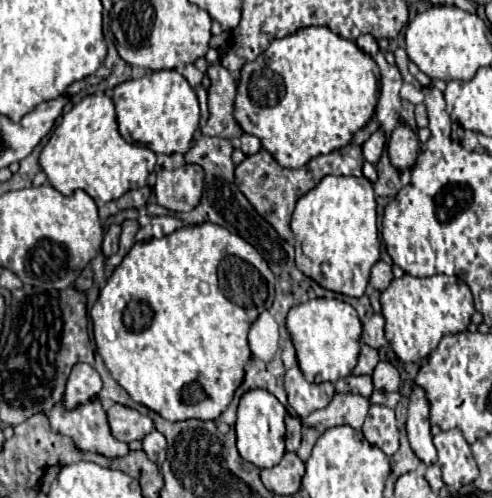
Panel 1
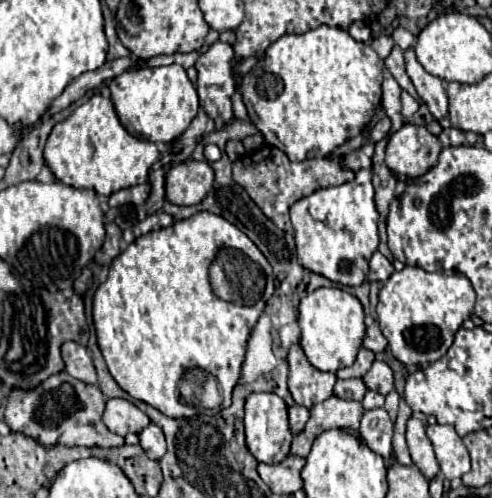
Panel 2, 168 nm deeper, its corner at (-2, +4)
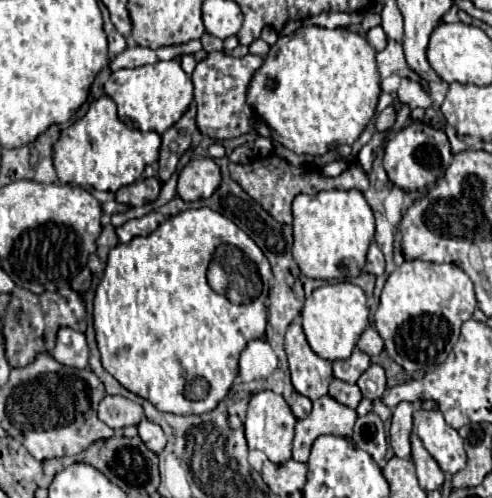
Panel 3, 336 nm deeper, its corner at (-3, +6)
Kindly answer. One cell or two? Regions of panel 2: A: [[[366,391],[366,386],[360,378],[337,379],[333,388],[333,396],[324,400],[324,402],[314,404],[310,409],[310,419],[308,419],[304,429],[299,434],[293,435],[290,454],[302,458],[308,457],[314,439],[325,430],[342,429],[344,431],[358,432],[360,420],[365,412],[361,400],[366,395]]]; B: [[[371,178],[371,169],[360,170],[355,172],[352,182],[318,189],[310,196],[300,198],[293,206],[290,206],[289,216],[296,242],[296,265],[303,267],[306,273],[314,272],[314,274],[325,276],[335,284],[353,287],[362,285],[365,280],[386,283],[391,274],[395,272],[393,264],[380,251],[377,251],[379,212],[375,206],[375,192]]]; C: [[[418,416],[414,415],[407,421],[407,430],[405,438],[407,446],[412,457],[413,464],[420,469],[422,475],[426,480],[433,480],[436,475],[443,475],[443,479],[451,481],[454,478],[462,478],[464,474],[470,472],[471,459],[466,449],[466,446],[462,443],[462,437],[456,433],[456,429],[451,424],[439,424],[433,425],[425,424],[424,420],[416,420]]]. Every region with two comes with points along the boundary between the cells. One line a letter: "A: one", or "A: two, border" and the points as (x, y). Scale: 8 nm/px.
A: two, border (333, 395), (337, 395), (342, 399), (353, 399), (360, 402)
B: two, border (376, 251), (369, 257), (366, 279)
C: two, border (425, 424), (425, 435), (433, 448), (440, 473)

